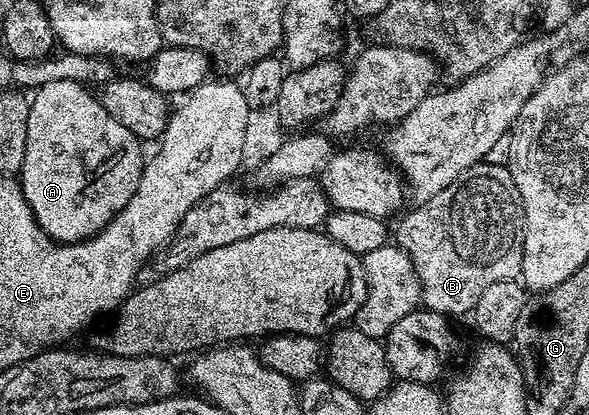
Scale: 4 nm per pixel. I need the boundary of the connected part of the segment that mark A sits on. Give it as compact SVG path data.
M75 81L41 85L29 102L27 147L20 172L24 199L28 201L36 223L40 223L50 240L69 243L95 237L122 210L128 199L132 199L144 164L143 142L132 135L128 127L116 123L87 86Z

